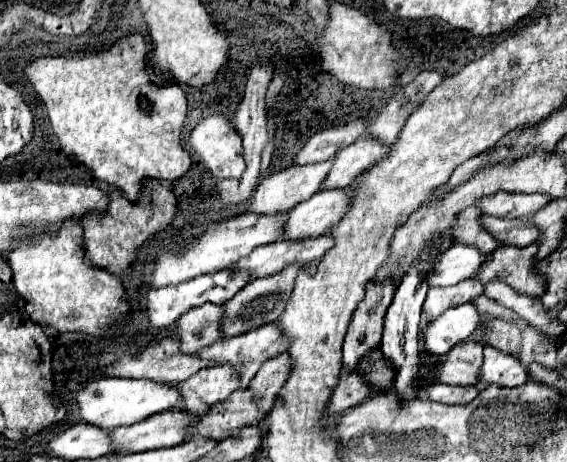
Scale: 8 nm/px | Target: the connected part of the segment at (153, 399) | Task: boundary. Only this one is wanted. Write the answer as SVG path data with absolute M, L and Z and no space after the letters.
M102 378L86 384L76 394L76 406L80 412L80 420L86 424L92 424L96 428L116 428L116 426L128 426L138 420L144 420L146 416L152 416L162 410L170 410L178 404L176 394L172 386L158 384L150 380L128 380L128 378Z

